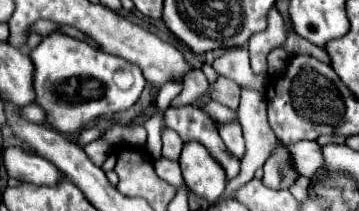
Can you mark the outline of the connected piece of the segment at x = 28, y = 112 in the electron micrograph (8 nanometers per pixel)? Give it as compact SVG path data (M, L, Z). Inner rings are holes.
M36 103L24 107L22 113L24 113L24 117L26 117L28 121L34 121L34 123L44 123L44 121L46 121L46 113L44 113L44 109L40 109Z

